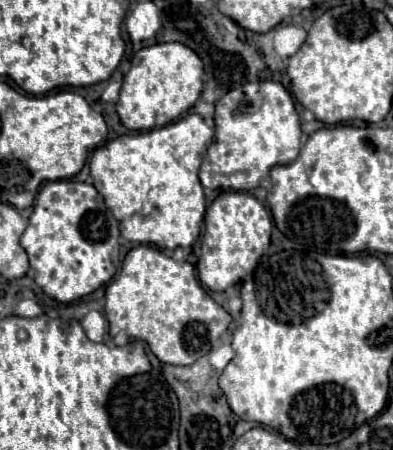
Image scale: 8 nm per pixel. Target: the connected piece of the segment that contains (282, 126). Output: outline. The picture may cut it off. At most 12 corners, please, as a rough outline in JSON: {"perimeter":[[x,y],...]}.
{"perimeter":[[280,82],[216,102],[204,188],[254,190],[300,152]]}

